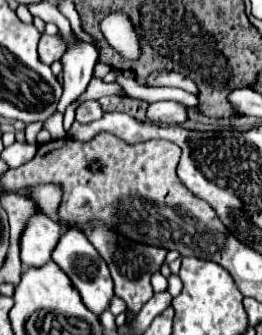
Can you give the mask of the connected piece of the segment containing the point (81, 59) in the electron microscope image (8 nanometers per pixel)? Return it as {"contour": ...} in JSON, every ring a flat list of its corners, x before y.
{"contour":[[79,36,65,38,67,46,65,54,61,56,63,64,63,96,57,104,57,112,65,112,65,108,85,92,89,84,89,68,94,68,98,62,98,51,93,44,83,42]]}

